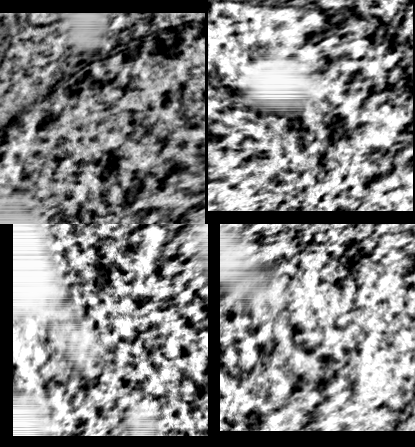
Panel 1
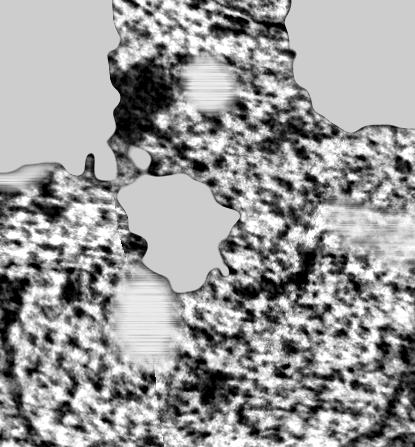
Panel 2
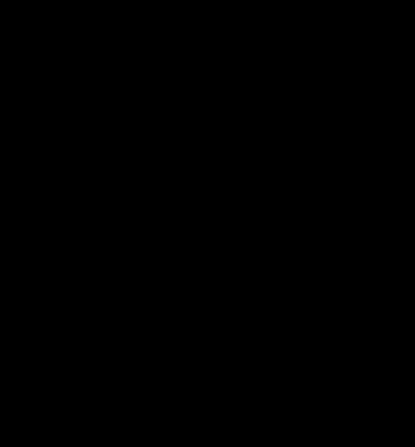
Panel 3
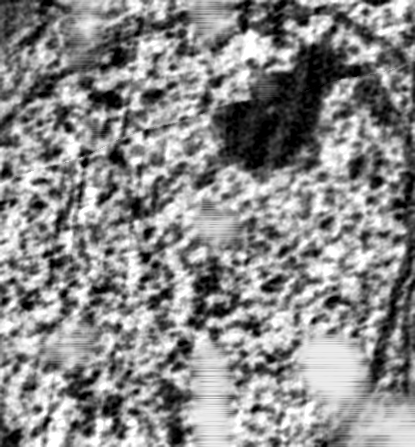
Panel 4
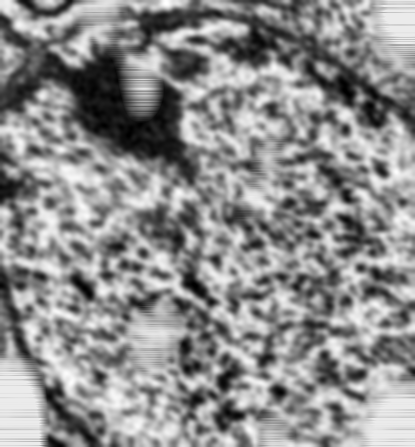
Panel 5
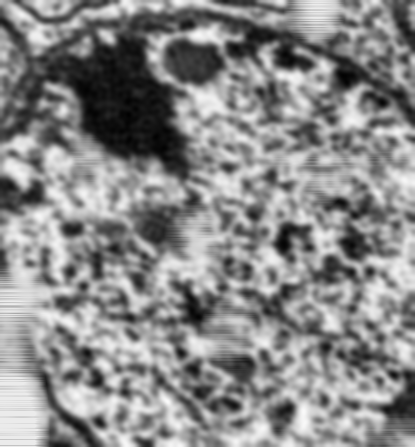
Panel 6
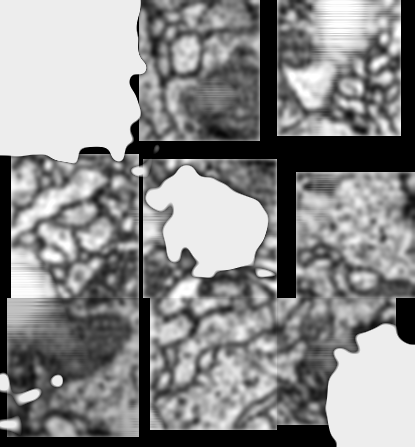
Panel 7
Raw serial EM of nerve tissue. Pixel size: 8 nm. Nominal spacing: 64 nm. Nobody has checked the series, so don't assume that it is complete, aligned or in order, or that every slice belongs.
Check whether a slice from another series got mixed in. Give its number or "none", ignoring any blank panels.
7

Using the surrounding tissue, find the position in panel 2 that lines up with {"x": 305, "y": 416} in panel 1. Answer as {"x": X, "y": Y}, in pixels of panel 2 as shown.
{"x": 121, "y": 444}

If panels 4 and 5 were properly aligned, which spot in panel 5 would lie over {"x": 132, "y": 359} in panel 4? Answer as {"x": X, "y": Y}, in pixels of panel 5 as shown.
{"x": 260, "y": 355}

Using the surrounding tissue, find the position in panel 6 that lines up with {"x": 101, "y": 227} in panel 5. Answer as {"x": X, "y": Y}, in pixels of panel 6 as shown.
{"x": 100, "y": 233}

